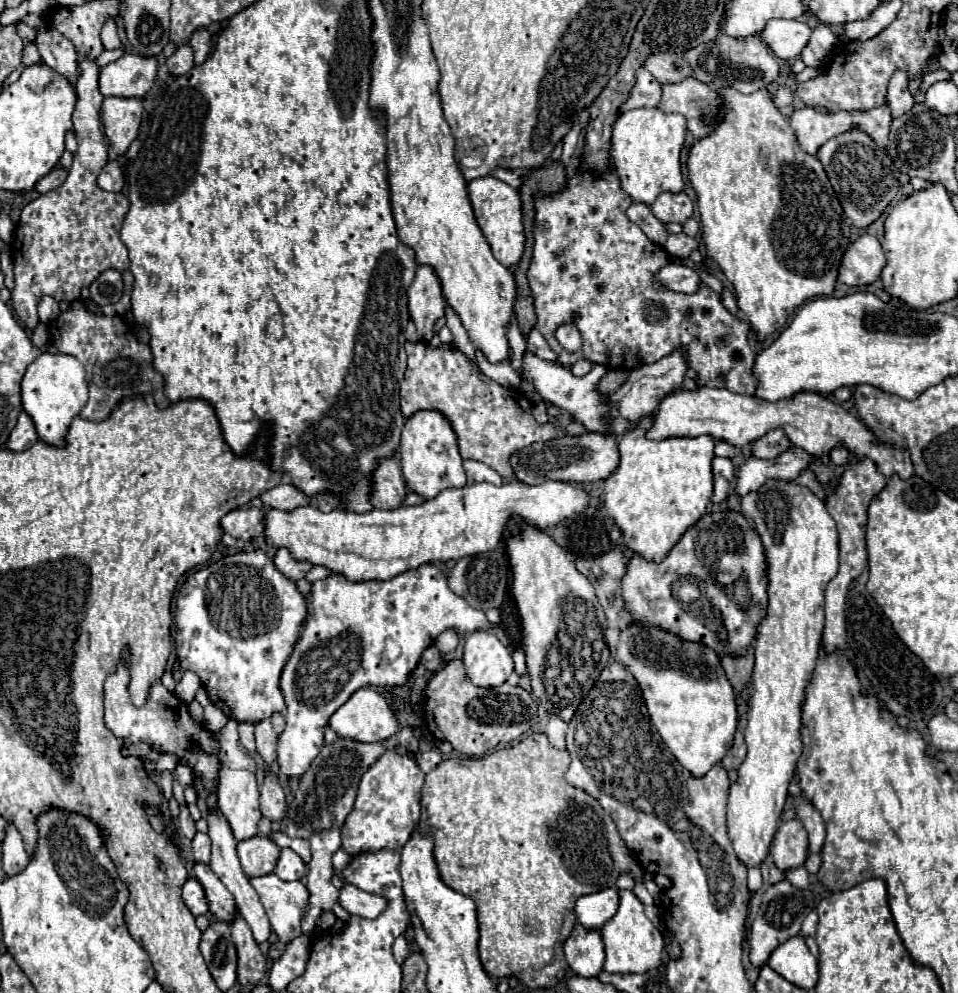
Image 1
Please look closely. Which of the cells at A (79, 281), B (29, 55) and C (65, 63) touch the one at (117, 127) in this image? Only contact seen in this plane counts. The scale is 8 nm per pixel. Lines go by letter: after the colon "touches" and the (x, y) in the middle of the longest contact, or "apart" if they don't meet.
A: touches (101, 125)
B: apart
C: apart

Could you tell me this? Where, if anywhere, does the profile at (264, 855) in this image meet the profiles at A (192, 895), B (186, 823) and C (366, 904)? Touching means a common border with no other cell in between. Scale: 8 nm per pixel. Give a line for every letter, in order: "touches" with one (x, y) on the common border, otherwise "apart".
A: apart
B: apart
C: apart

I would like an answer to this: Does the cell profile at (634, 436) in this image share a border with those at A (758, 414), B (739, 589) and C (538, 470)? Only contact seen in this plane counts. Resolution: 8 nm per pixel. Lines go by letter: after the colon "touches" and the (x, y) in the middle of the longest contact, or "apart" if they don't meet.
A: touches (673, 436)
B: touches (672, 547)
C: touches (619, 458)

